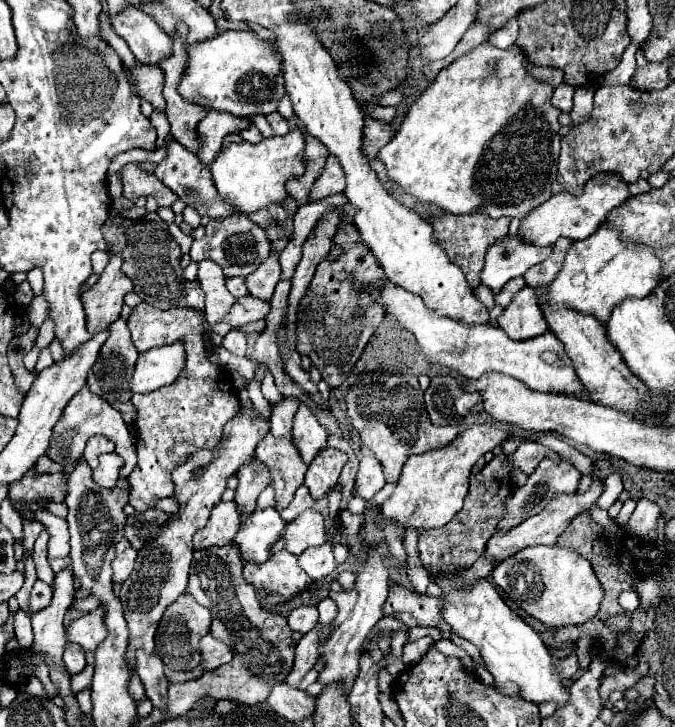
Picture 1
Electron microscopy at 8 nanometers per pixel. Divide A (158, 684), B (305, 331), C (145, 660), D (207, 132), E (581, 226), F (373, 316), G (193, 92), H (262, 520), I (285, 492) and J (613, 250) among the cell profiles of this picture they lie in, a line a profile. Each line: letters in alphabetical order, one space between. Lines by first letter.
A C
B F
D
E
G
H
I
J

